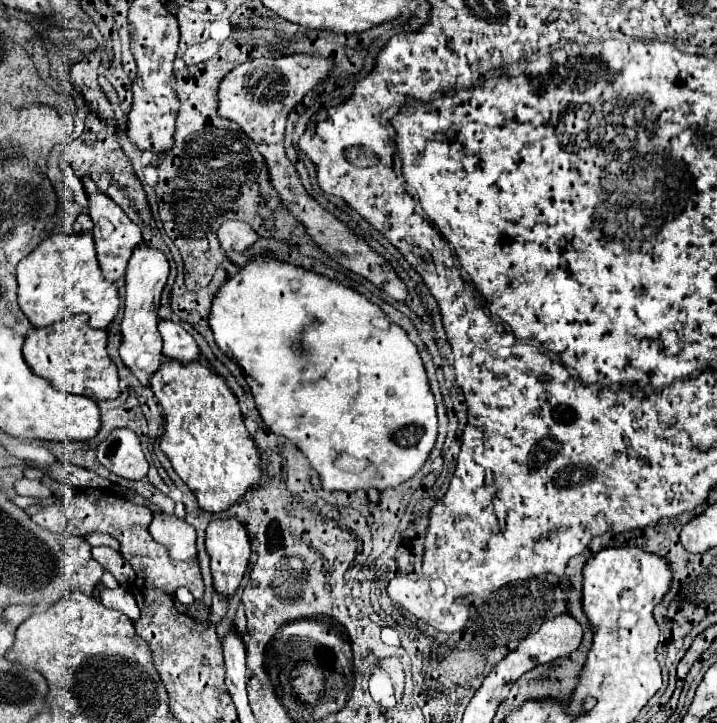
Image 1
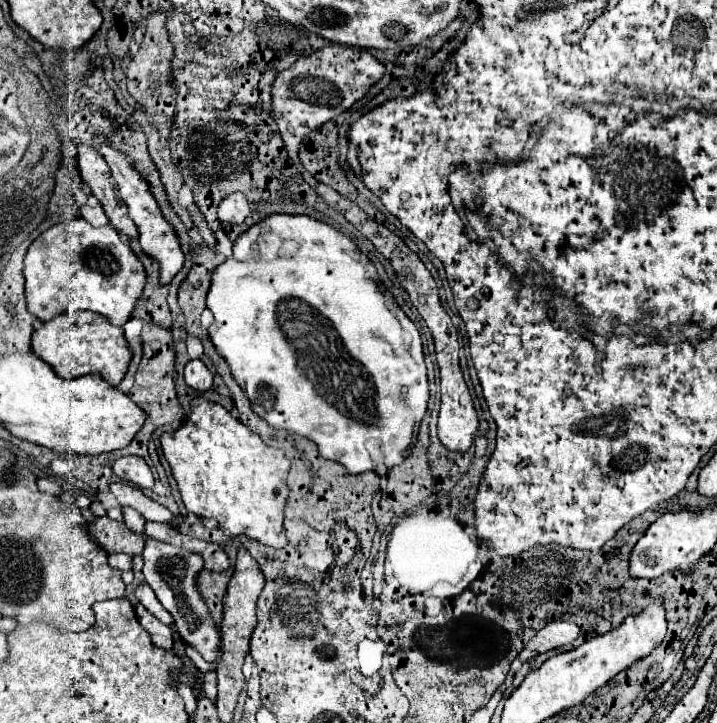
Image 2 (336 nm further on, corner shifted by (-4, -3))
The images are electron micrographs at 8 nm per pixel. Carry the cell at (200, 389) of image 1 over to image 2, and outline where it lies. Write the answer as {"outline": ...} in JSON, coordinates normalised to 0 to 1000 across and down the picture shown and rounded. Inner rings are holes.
{"outline":[[[282,548],[268,553],[257,586],[245,598],[229,598],[223,611],[262,708],[279,716],[301,716],[307,730],[324,741],[343,739],[379,758],[399,752],[393,719],[404,636],[393,622],[371,617],[310,559]]]}

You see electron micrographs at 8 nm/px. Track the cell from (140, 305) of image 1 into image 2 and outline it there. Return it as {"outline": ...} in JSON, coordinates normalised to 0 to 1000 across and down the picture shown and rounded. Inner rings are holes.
{"outline":[[[148,199],[139,205],[139,213],[151,224],[151,230],[156,235],[156,243],[162,249],[162,257],[165,257],[165,268],[176,279],[176,285],[181,290],[181,302],[192,313],[192,321],[195,321],[192,332],[195,332],[195,340],[198,340],[201,351],[206,351],[212,360],[218,360],[223,365],[223,393],[234,396],[237,387],[254,373],[254,365],[257,365],[257,351],[251,346],[248,326],[243,324],[243,318],[237,318],[237,310],[232,310],[232,304],[226,302],[215,271],[209,271],[206,254],[192,243],[192,238],[187,238],[181,224],[173,221],[173,213],[148,202]]]}

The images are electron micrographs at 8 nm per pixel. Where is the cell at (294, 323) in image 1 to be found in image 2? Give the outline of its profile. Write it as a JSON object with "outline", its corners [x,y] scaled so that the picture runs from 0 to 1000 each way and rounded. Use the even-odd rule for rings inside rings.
{"outline":[[[382,296],[368,302],[365,307],[354,310],[349,318],[332,326],[332,332],[326,335],[326,351],[301,371],[296,382],[296,396],[290,401],[290,429],[298,437],[298,445],[290,454],[296,476],[301,479],[304,490],[318,501],[324,523],[335,531],[335,537],[346,548],[351,567],[379,592],[404,595],[424,606],[432,606],[444,617],[444,625],[452,633],[474,639],[485,656],[505,656],[513,650],[524,650],[527,642],[550,647],[569,633],[575,617],[580,614],[586,584],[597,562],[597,523],[594,523],[586,462],[577,445],[555,423],[552,426],[547,423],[541,404],[533,404],[527,398],[522,365],[513,360],[510,351],[505,351],[497,343],[497,337],[485,326],[432,299]]]}

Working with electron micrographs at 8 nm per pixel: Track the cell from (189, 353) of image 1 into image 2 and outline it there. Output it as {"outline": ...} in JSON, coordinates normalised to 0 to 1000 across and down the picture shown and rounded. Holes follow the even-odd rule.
{"outline":[[[265,498],[257,509],[257,526],[276,542],[287,542],[296,537],[296,517],[282,503],[282,498]]]}

